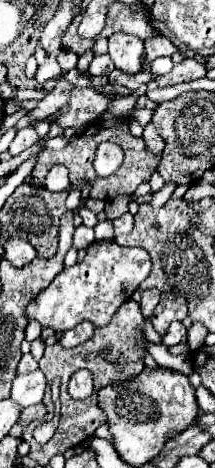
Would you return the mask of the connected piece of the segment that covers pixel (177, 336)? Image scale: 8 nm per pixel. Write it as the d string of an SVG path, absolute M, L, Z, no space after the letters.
M174 322L174 324L170 326L170 330L168 330L168 334L162 338L162 342L164 342L166 346L174 346L174 344L180 344L180 342L184 342L184 340L186 340L186 328L184 328L182 322Z

